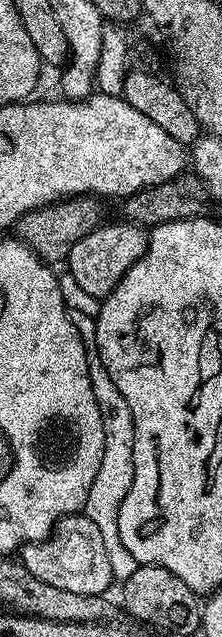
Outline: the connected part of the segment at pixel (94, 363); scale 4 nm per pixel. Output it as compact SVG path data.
M87 348L88 375L92 379L92 395L96 395L96 407L100 407L100 415L104 423L104 459L100 459L100 471L96 471L96 479L92 479L92 487L88 491L88 499L84 506L84 516L92 519L96 527L100 527L100 535L104 535L104 547L108 547L111 557L115 562L124 563L130 561L128 551L124 543L120 543L120 503L124 503L124 495L132 487L134 478L134 460L132 459L132 447L134 446L134 420L132 410L124 395L112 383L112 375L102 366L102 360L97 348Z

